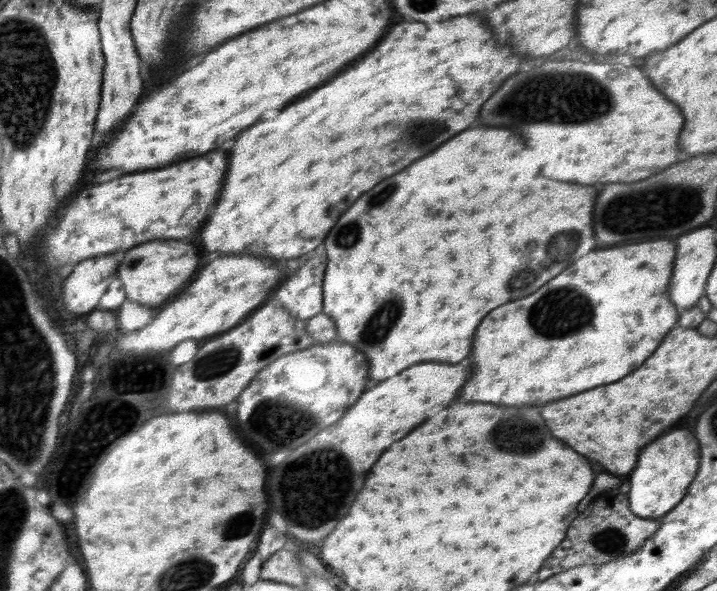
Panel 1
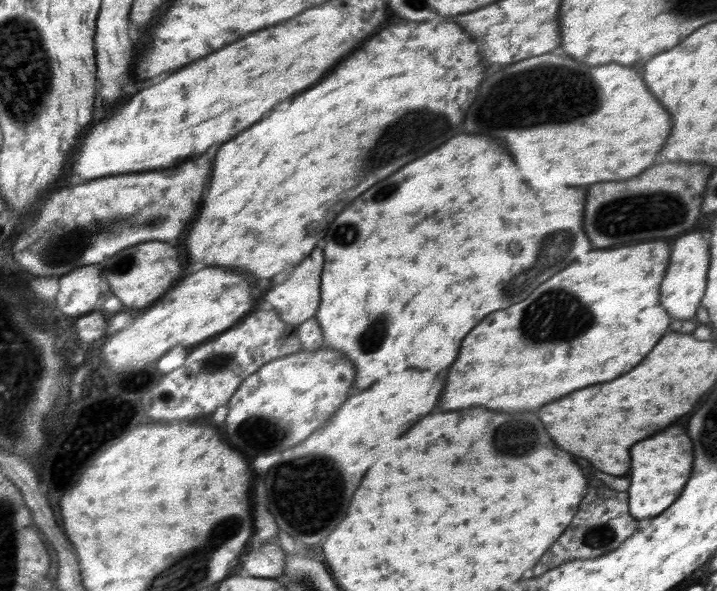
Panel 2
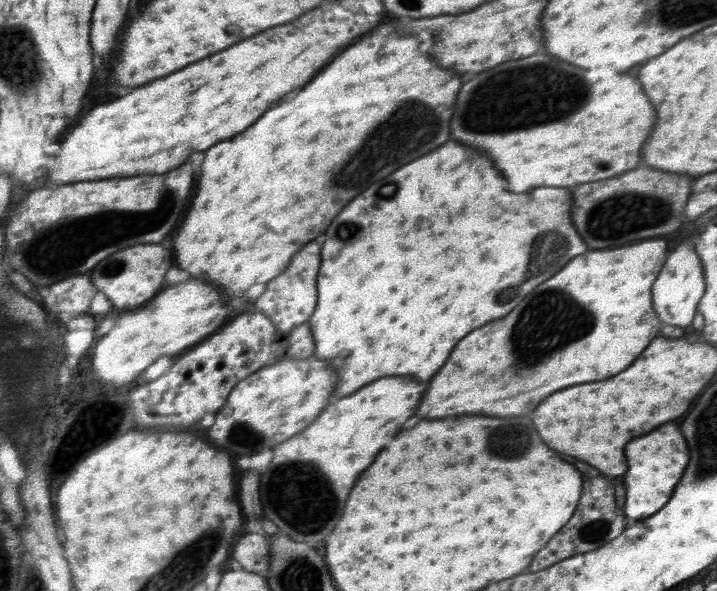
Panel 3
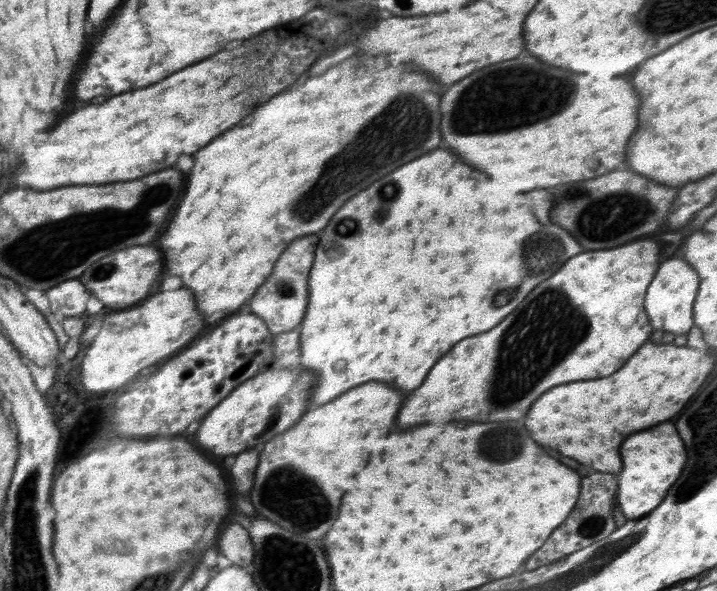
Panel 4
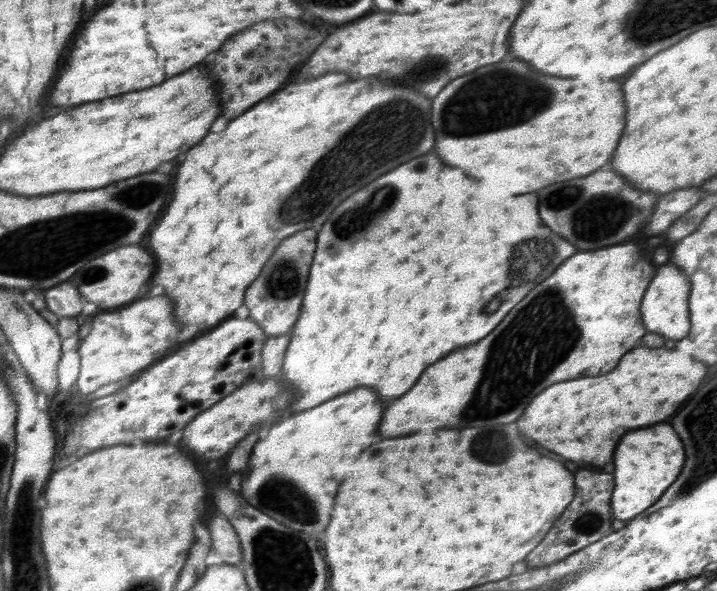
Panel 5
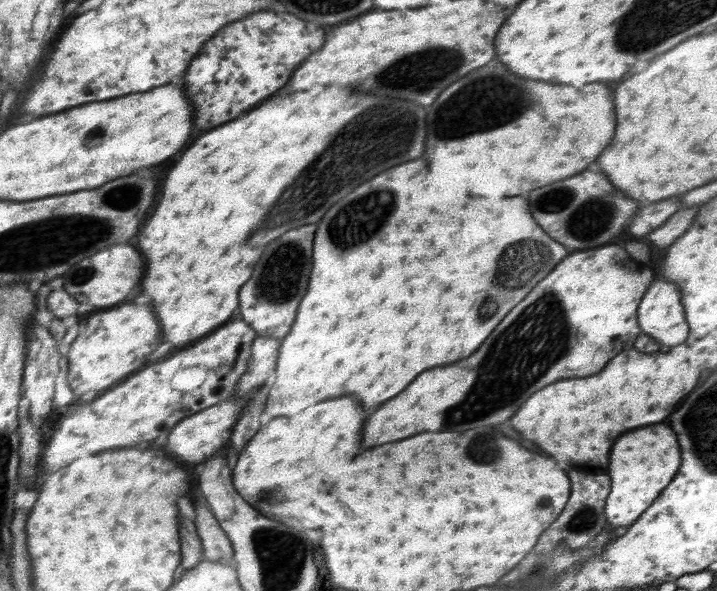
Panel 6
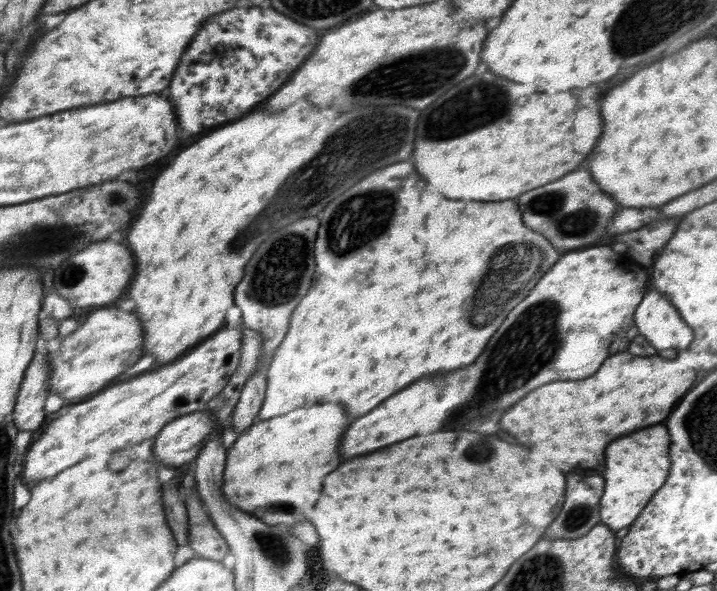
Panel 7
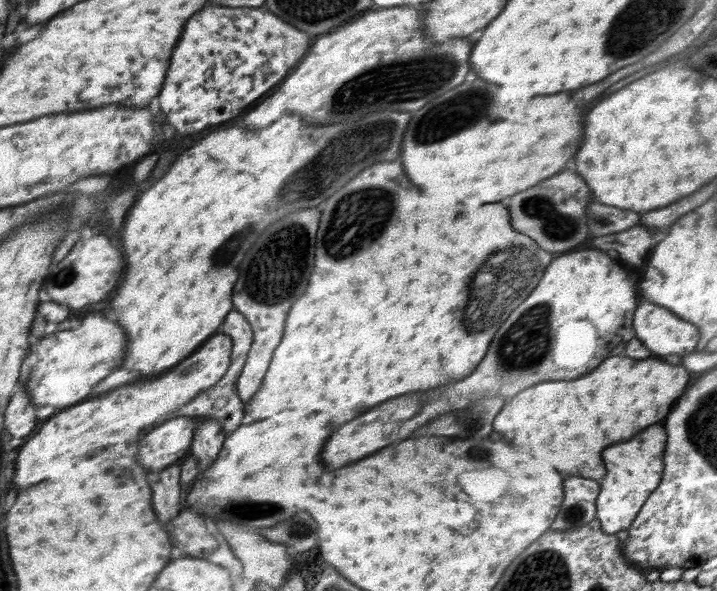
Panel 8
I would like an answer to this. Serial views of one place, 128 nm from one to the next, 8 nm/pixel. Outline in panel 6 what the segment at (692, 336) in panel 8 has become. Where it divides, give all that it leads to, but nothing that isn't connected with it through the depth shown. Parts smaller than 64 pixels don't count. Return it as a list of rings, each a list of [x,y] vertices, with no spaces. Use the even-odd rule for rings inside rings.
[[[654,280],[638,306],[638,324],[644,334],[650,334],[662,344],[682,344],[690,332],[680,290],[668,280]]]

